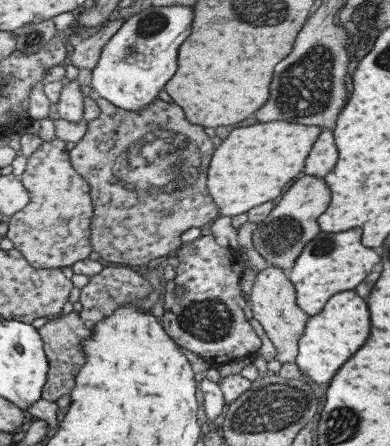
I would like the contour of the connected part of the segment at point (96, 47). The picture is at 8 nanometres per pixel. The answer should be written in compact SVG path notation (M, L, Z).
M125 18L109 20L92 36L84 36L84 40L79 45L75 45L75 51L73 50L70 59L72 64L77 68L84 67L92 71L100 58L103 46L125 21Z

